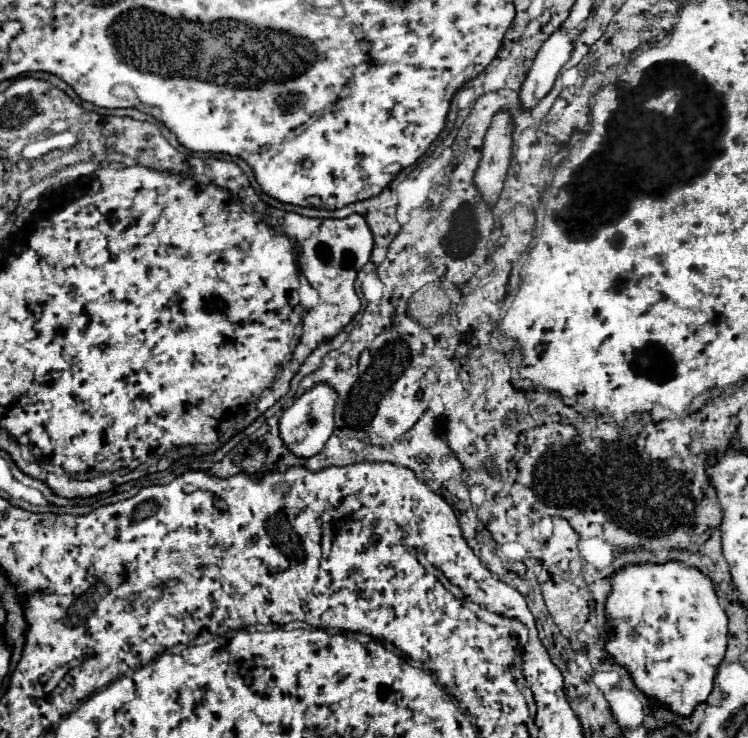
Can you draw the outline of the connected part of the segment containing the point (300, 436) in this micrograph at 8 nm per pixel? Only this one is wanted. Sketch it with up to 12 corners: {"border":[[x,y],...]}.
{"border":[[317,384],[279,420],[297,458],[319,454],[333,432],[337,394]]}

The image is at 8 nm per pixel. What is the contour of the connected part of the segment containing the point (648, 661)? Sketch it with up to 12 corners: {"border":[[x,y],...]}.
{"border":[[627,564],[607,654],[691,716],[727,650],[711,578]]}

